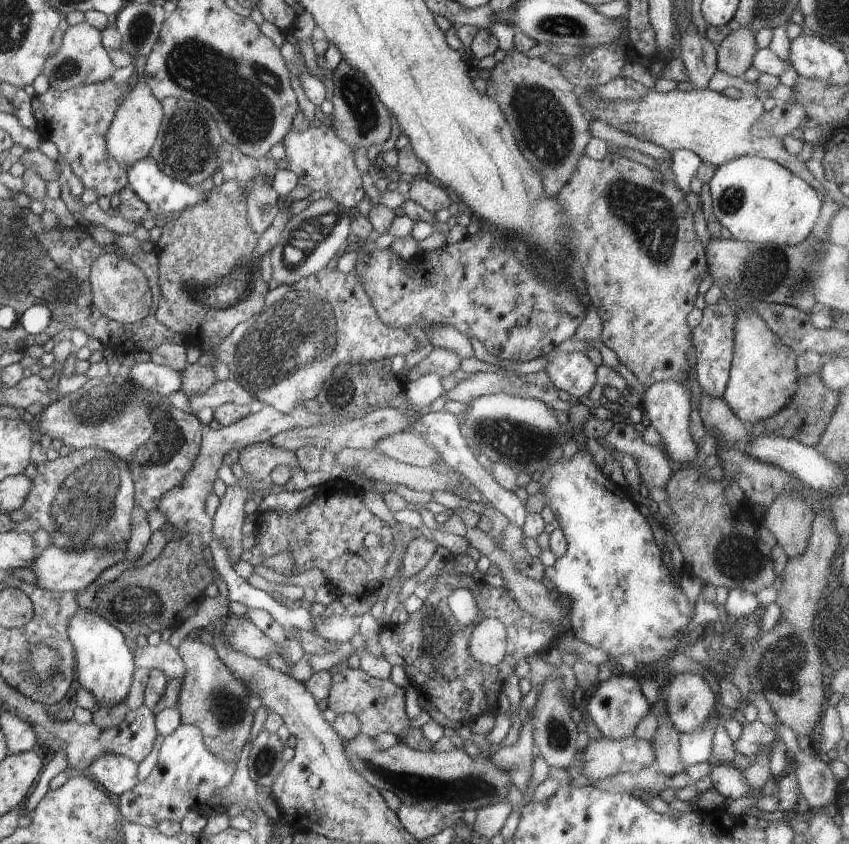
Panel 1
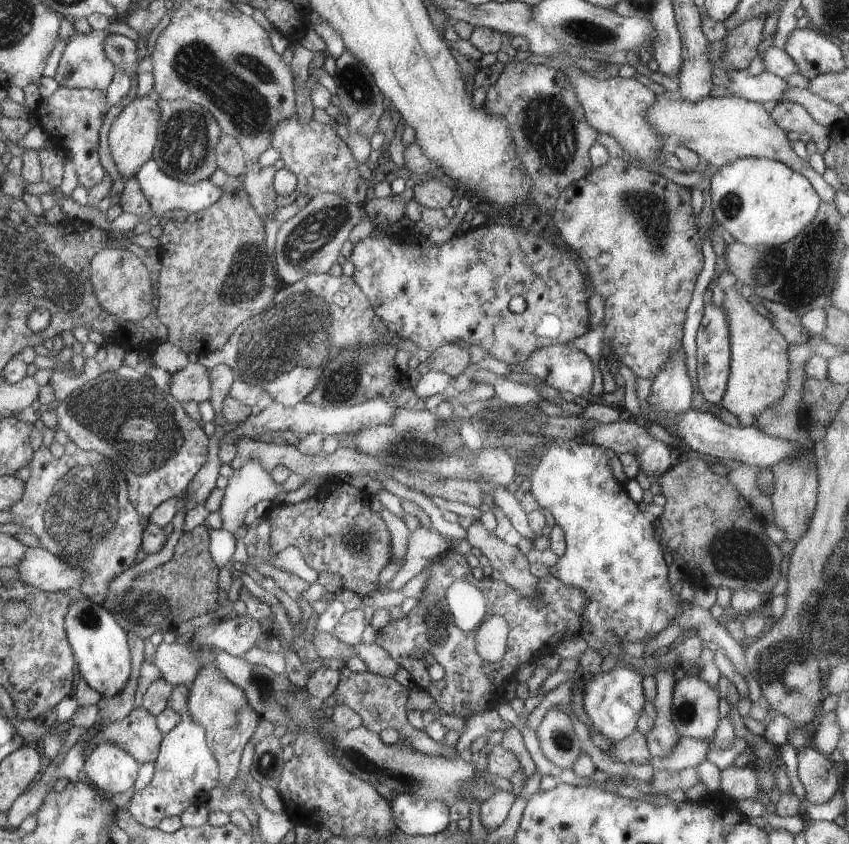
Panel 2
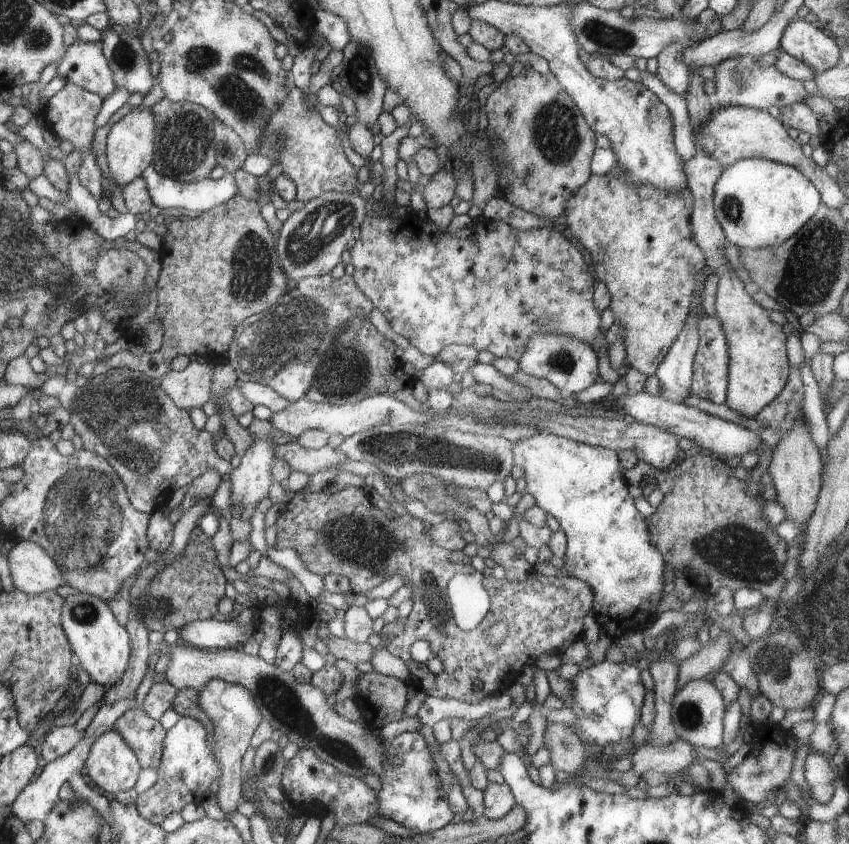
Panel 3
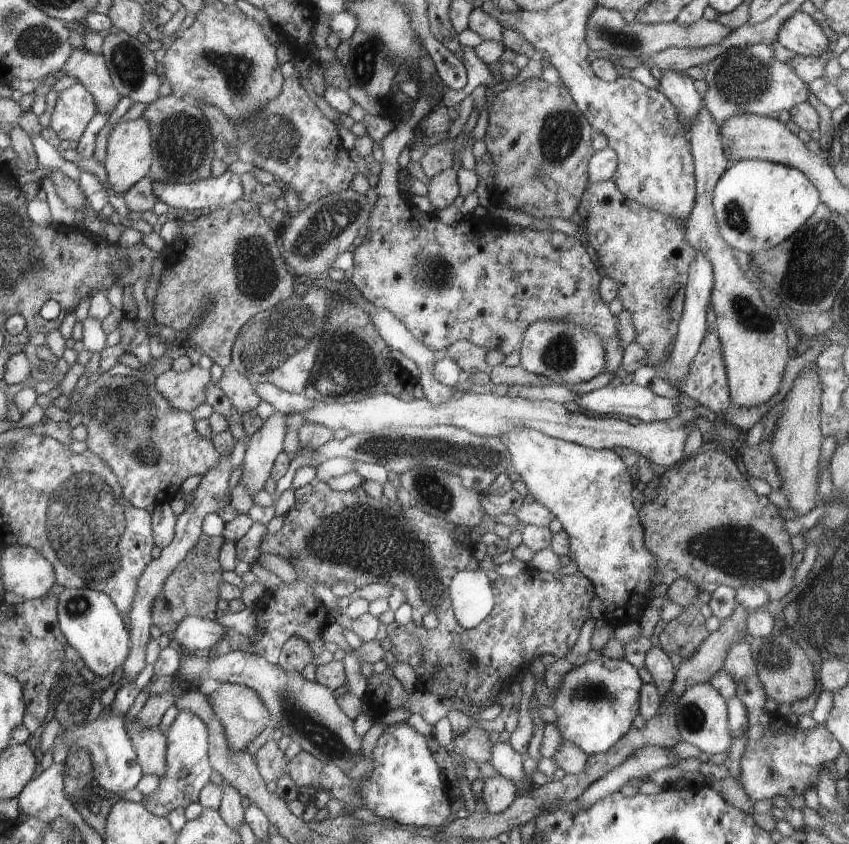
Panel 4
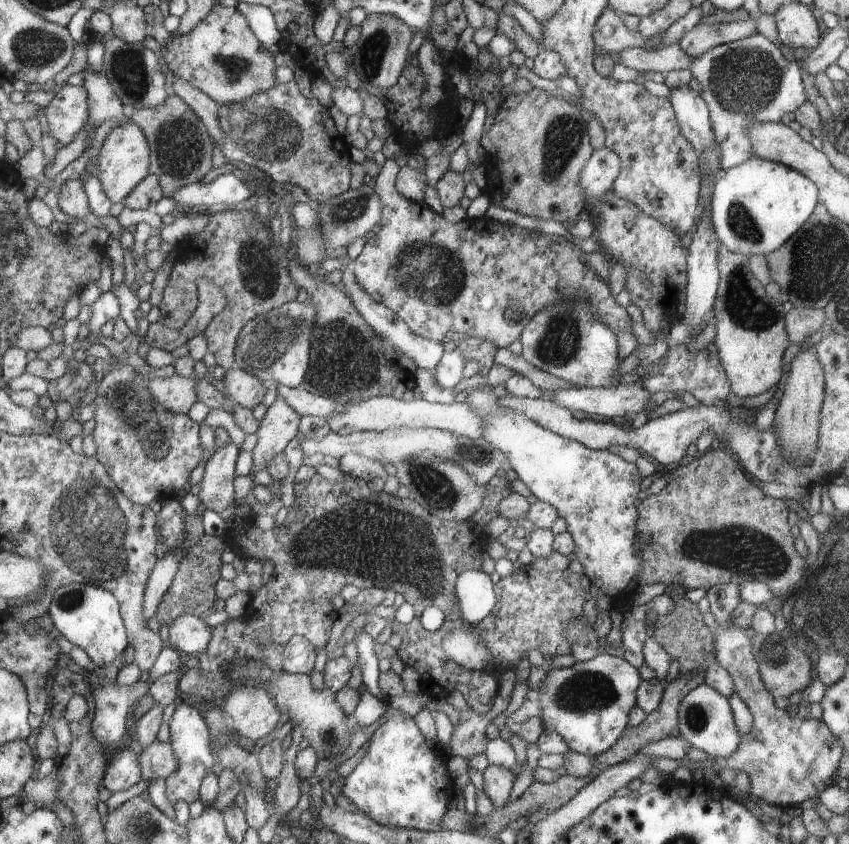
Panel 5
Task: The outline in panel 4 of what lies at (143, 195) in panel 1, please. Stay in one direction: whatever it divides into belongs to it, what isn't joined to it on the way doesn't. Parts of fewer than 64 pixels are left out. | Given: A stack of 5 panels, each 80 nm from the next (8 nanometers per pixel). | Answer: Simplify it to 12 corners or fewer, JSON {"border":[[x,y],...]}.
{"border":[[238,174],[166,184],[158,201],[191,217],[243,199]]}

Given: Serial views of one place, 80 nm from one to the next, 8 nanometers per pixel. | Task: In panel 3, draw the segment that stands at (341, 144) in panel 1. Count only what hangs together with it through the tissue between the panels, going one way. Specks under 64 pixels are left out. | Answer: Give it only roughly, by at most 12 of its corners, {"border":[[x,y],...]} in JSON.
{"border":[[291,75],[256,154],[305,204],[360,182],[338,132]]}

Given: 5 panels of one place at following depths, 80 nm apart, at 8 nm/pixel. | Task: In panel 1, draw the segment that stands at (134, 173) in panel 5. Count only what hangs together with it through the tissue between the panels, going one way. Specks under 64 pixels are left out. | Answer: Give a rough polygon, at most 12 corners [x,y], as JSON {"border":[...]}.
{"border":[[144,76],[117,109],[107,152],[127,171],[152,155],[163,118]]}

